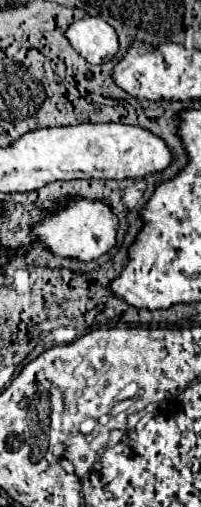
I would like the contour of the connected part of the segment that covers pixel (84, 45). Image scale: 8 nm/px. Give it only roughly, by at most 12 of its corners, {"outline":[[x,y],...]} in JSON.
{"outline":[[102,18],[76,20],[66,34],[90,64],[118,52],[118,36]]}

